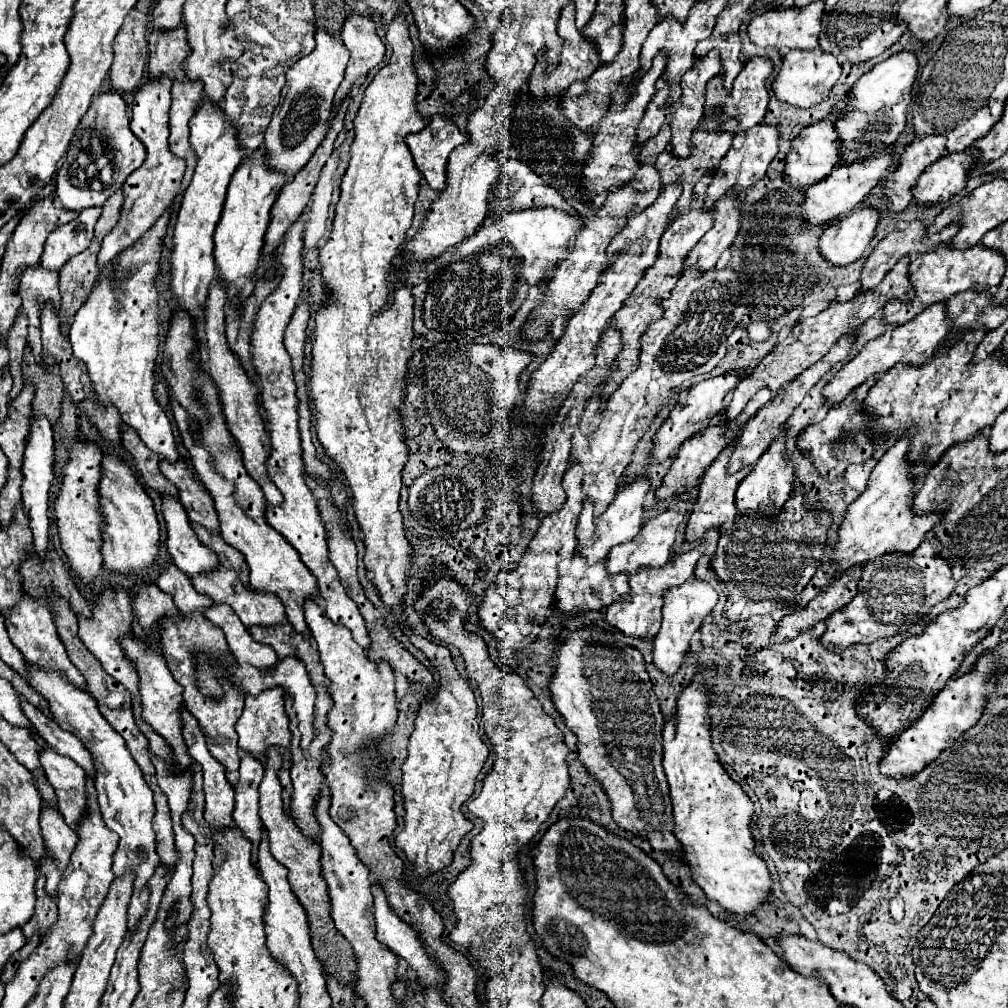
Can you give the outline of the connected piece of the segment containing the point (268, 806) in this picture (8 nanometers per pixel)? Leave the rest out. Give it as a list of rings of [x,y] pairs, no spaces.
[[[278,746],[268,748],[266,750],[266,762],[264,762],[264,778],[260,782],[260,818],[268,830],[270,852],[280,864],[284,864],[290,870],[288,880],[290,880],[294,894],[298,896],[298,900],[302,902],[302,906],[308,914],[308,924],[310,924],[310,932],[312,932],[312,946],[314,946],[314,952],[316,952],[320,964],[324,966],[324,972],[332,974],[342,984],[350,984],[350,982],[356,982],[356,976],[354,976],[356,958],[352,954],[350,944],[336,930],[336,926],[330,918],[330,898],[328,898],[328,890],[326,890],[328,886],[320,876],[320,842],[316,838],[304,836],[304,832],[300,832],[294,816],[290,812],[286,812],[284,800],[282,800],[282,786],[278,780],[278,766],[280,764],[282,764],[280,748]]]

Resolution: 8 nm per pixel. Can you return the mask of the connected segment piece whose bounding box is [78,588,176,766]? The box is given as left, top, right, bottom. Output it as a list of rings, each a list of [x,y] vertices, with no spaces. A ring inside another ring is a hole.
[[[102,590],[100,594],[100,600],[98,604],[92,608],[92,618],[84,618],[84,616],[78,616],[78,636],[80,640],[84,642],[84,646],[100,660],[102,668],[114,678],[118,680],[120,684],[124,684],[130,694],[132,694],[132,710],[134,710],[134,718],[136,718],[136,724],[138,728],[146,734],[146,738],[150,740],[150,750],[154,752],[156,758],[162,758],[166,760],[170,766],[176,766],[176,760],[174,760],[174,752],[172,748],[166,744],[166,740],[162,736],[158,736],[154,730],[150,730],[150,724],[146,724],[142,720],[142,704],[140,704],[140,680],[138,680],[138,670],[134,668],[134,662],[126,658],[124,654],[124,648],[122,648],[122,638],[128,638],[132,636],[132,624],[134,624],[134,610],[132,610],[132,600],[130,596],[124,592],[124,590]]]

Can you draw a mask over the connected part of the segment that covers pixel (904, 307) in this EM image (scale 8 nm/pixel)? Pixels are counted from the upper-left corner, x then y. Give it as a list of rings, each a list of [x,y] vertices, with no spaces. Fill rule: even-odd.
[[[940,244],[938,248],[934,248],[934,252],[926,252],[924,256],[918,256],[916,260],[910,262],[910,282],[914,286],[916,298],[910,302],[892,300],[890,304],[886,304],[882,318],[888,324],[900,326],[912,320],[916,314],[920,314],[930,304],[938,300],[948,300],[956,292],[970,290],[970,288],[988,290],[992,286],[998,286],[1002,280],[1004,266],[1006,262],[1002,260],[1002,256],[998,256],[998,252],[994,252],[994,248],[982,248],[982,244],[978,244],[976,248],[958,250],[958,248],[952,248],[950,244]]]

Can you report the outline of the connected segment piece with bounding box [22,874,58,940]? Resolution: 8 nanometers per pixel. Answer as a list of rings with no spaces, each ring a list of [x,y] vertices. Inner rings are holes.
[[[38,874],[36,878],[36,912],[30,918],[30,922],[22,928],[26,940],[30,940],[30,936],[34,936],[34,932],[40,932],[40,938],[46,936],[46,932],[50,932],[50,928],[56,924],[58,914],[56,914],[56,902],[52,898],[46,896],[44,892],[44,876]]]

